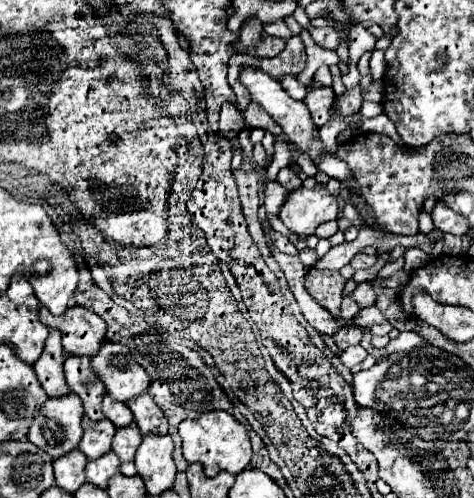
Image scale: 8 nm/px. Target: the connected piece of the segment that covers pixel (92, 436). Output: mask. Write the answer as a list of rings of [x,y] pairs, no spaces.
[[[84,417],[82,429],[84,429],[84,437],[82,437],[78,449],[88,459],[98,459],[100,455],[110,451],[110,441],[116,433],[116,427],[114,427],[114,423],[110,423],[110,419],[90,421],[88,417]]]

